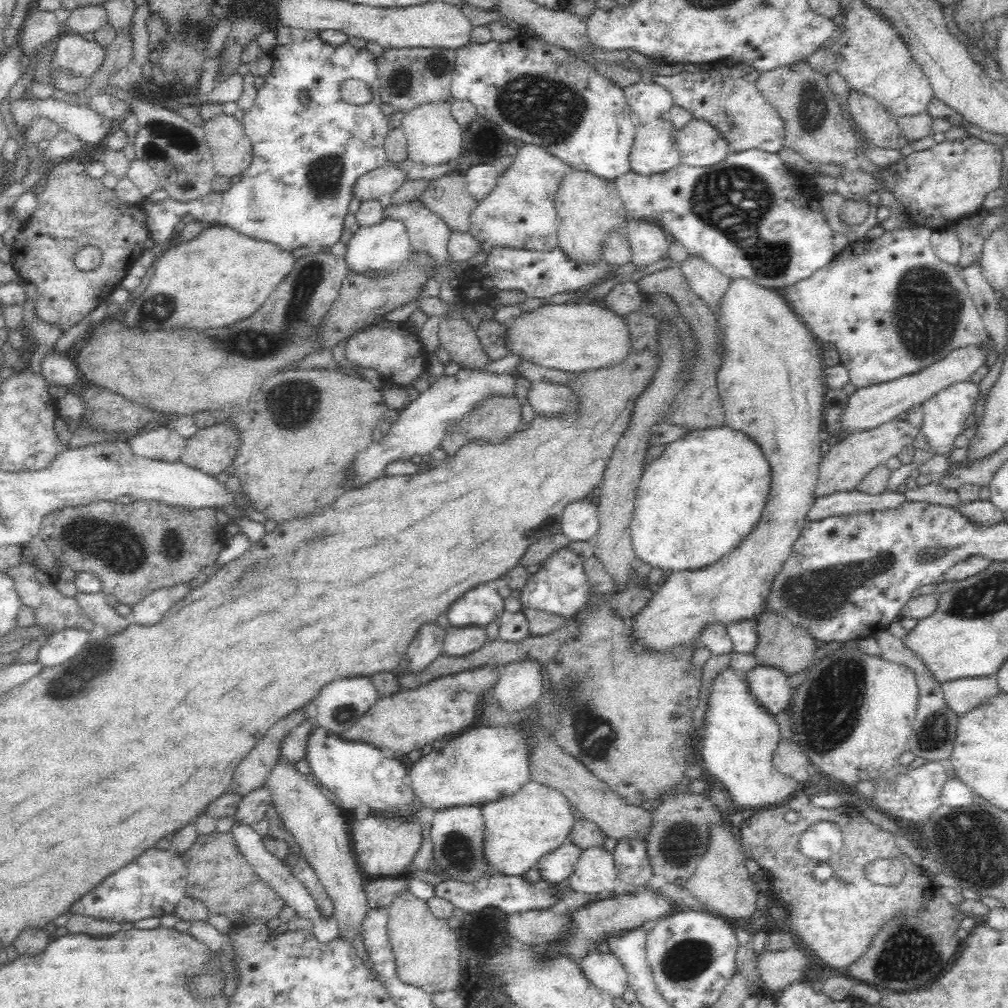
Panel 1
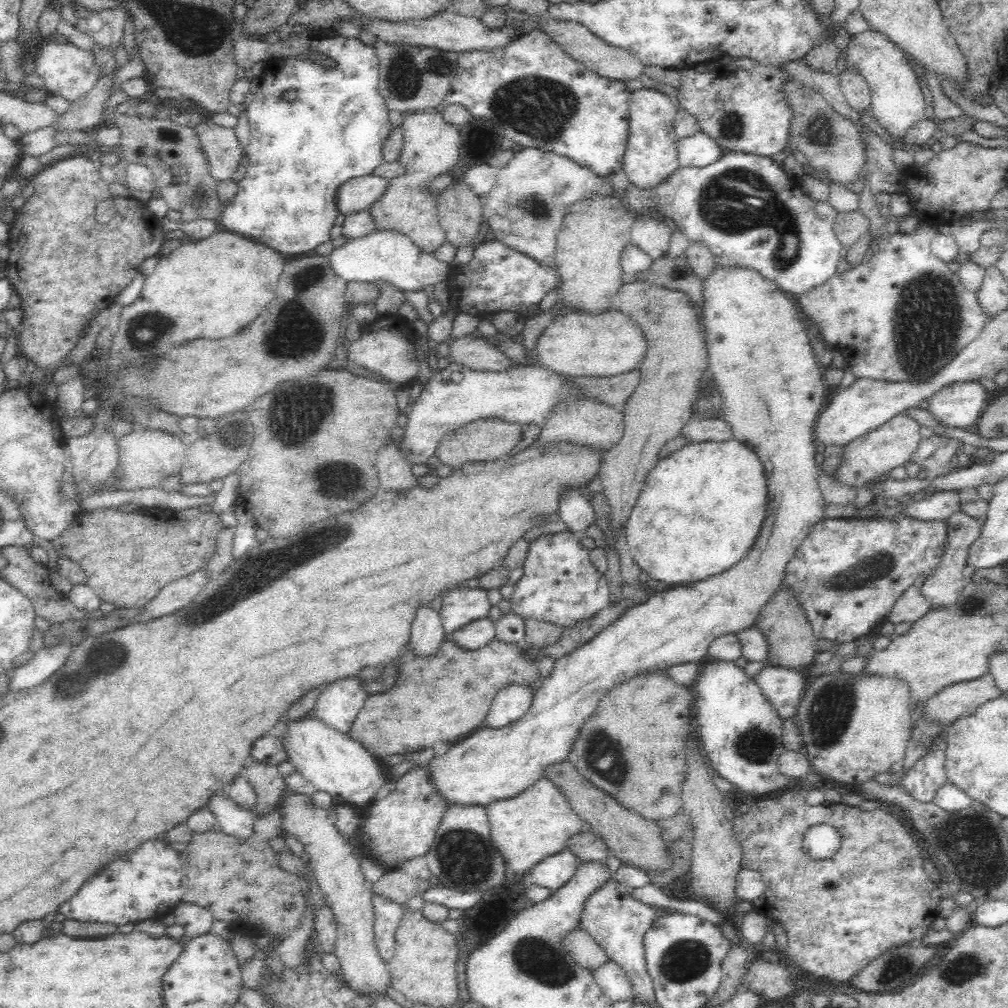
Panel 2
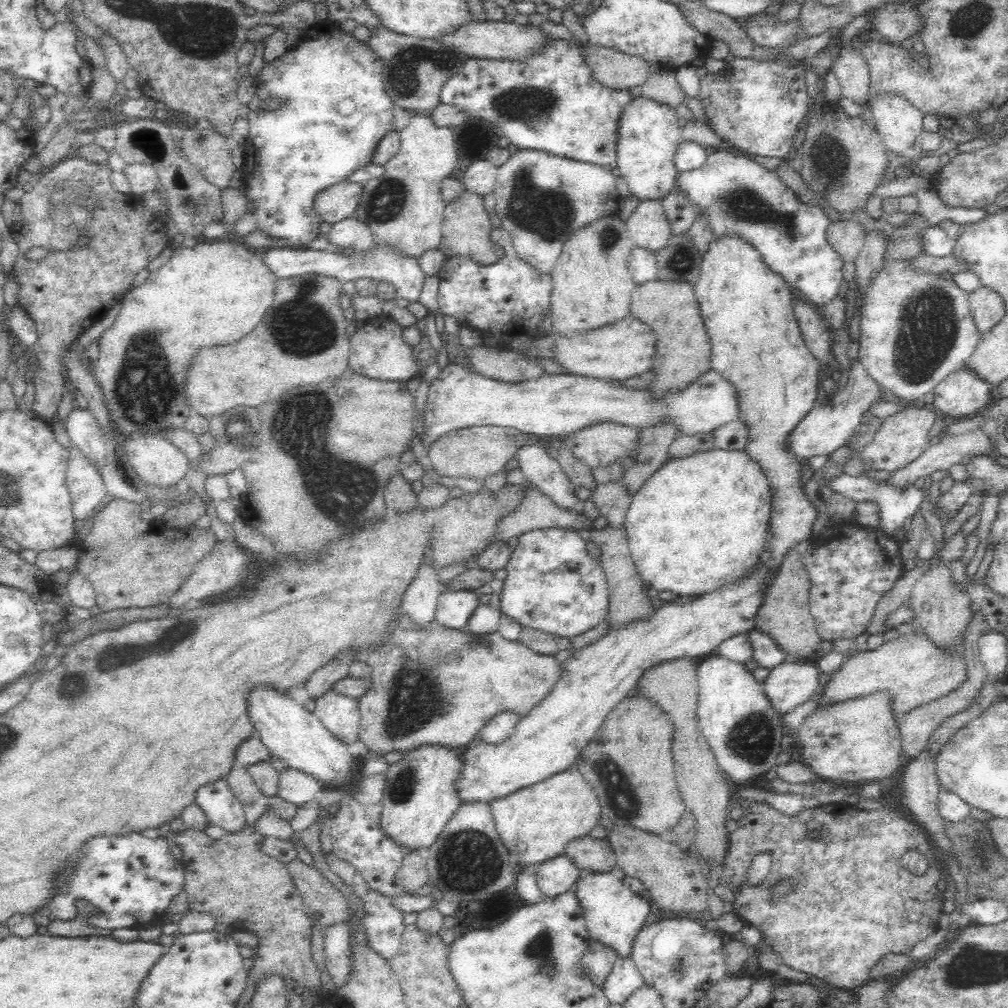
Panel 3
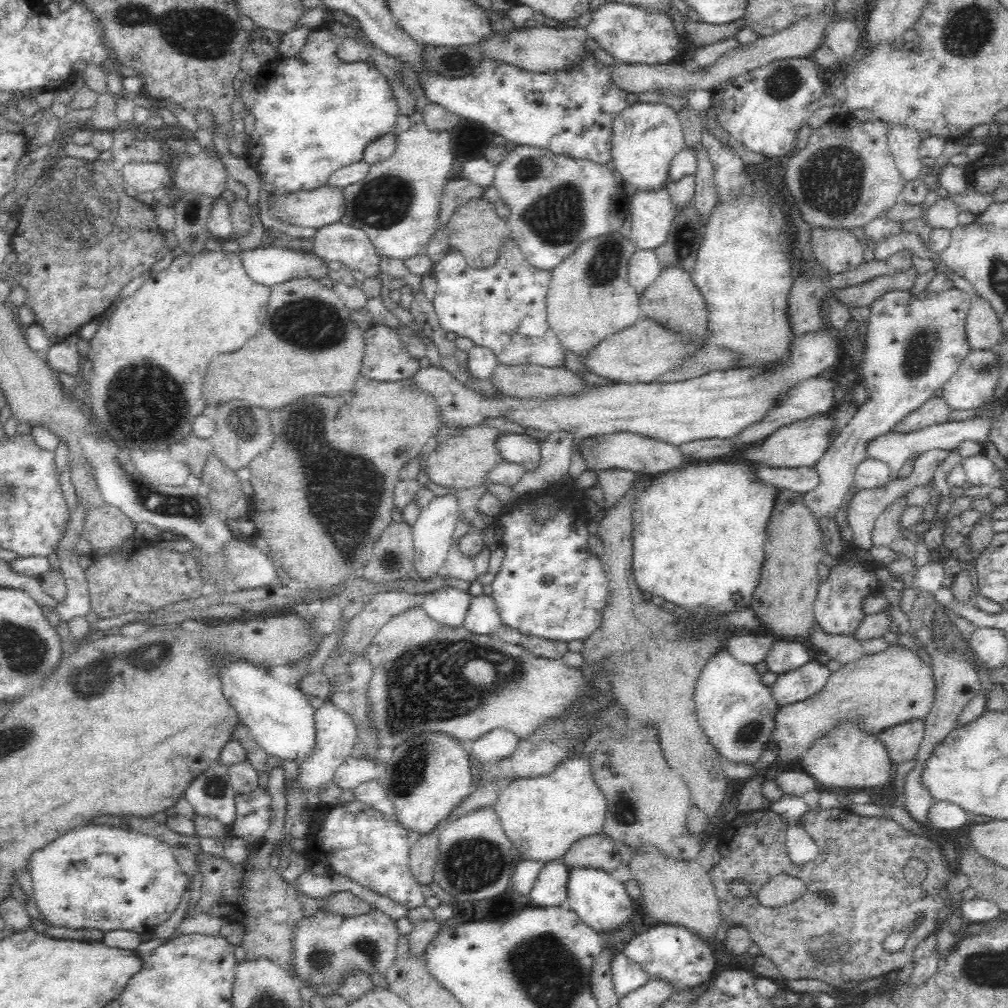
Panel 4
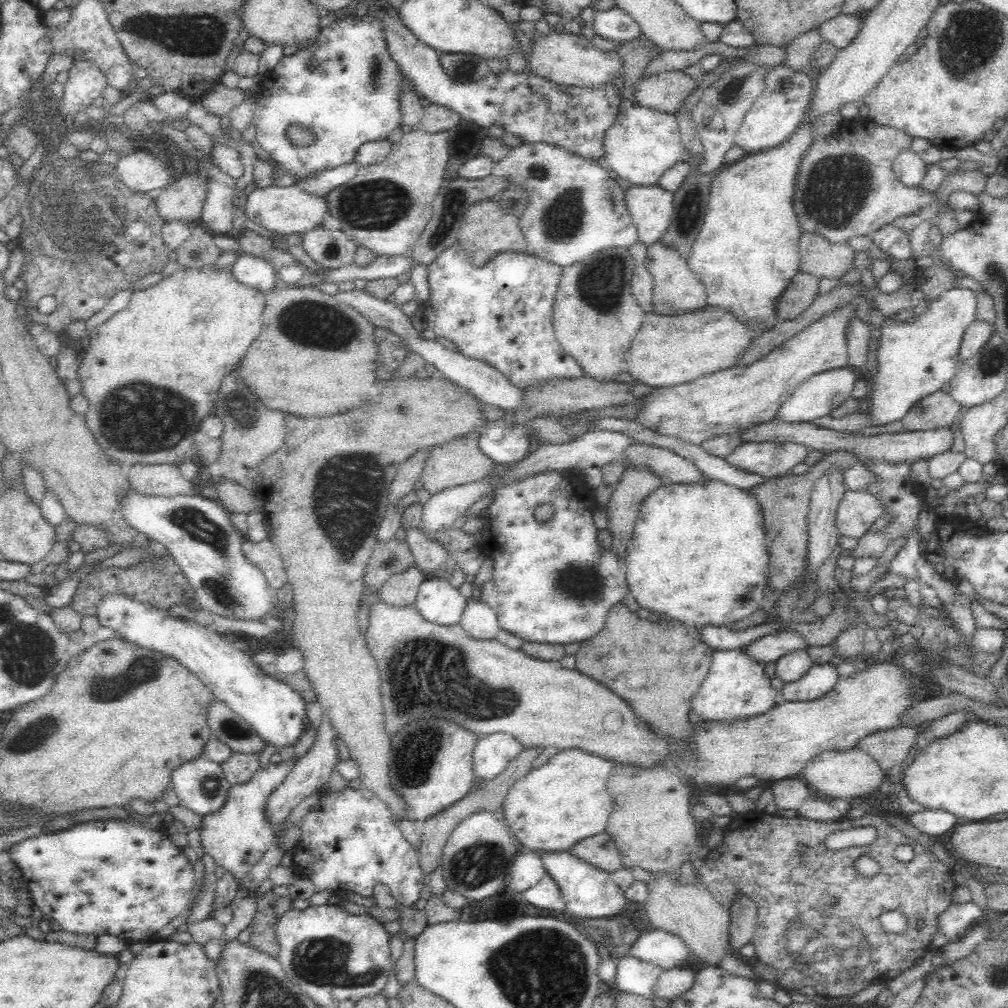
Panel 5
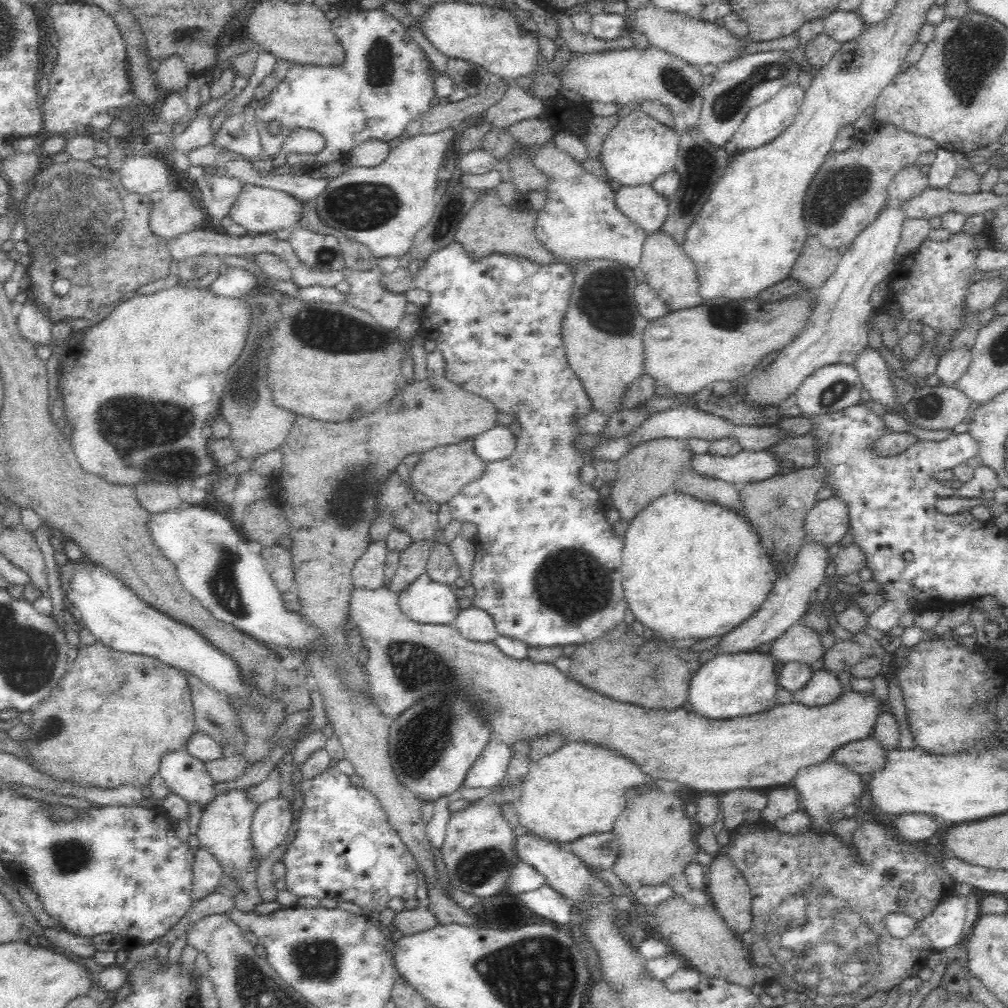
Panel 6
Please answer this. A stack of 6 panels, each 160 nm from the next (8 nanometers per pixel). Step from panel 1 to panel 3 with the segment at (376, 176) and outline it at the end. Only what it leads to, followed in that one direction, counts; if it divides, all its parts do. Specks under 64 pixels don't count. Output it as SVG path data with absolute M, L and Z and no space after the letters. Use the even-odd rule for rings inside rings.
M346 180L322 190L316 196L314 205L323 222L333 224L355 216L362 194L364 194L362 183Z

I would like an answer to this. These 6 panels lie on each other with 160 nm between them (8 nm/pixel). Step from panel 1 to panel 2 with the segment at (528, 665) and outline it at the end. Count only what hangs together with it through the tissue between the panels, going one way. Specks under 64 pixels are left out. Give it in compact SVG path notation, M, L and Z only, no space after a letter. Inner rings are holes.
M510 683L499 688L491 702L484 726L502 728L518 721L532 707L535 690L530 683Z

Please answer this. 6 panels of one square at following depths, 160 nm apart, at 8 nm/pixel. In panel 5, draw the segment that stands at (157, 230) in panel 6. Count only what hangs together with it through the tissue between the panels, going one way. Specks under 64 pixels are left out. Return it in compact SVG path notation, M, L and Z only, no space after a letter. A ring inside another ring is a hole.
M188 172L176 182L168 184L155 199L159 216L164 220L190 222L200 220L210 177L205 172Z

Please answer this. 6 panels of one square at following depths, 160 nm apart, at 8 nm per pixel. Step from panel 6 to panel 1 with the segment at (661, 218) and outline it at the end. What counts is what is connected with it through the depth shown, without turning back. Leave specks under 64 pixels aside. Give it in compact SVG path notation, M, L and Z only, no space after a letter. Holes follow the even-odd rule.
M639 219L627 220L630 267L645 268L666 258L670 238L656 224Z

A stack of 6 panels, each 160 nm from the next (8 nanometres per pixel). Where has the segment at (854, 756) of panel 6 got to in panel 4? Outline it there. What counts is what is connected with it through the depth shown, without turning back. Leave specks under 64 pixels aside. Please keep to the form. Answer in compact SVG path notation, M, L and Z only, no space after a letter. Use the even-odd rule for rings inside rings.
M918 718L880 732L879 736L890 751L894 763L900 764L915 758L926 733L925 727L925 718Z

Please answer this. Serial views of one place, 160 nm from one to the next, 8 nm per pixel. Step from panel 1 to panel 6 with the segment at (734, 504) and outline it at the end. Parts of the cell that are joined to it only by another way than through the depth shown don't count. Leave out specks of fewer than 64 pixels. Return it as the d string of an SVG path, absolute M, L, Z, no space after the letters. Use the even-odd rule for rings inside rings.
M669 490L656 500L646 505L642 512L630 522L624 537L624 548L621 556L621 570L623 574L624 596L627 607L632 610L638 620L647 630L651 632L662 632L672 636L672 639L685 639L688 637L700 637L701 639L724 635L735 629L743 620L746 620L753 612L756 612L769 595L774 581L778 577L774 562L769 556L767 548L762 545L760 534L746 516L745 509L727 508L718 505L717 502L706 502L694 496L684 494L678 490Z

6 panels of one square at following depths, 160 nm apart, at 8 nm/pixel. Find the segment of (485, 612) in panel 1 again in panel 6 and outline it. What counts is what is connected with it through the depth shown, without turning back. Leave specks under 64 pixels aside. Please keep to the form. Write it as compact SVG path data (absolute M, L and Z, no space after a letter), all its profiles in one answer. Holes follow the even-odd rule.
M425 572L408 590L398 594L400 608L414 621L450 625L465 603L454 595L455 587L434 582Z

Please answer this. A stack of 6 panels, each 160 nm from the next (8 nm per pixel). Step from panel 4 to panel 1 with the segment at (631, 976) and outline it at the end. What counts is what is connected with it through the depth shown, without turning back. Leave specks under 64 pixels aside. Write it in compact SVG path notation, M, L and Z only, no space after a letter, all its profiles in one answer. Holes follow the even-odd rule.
M597 950L578 961L582 974L590 983L612 998L622 997L629 986L627 972L622 961L614 953Z

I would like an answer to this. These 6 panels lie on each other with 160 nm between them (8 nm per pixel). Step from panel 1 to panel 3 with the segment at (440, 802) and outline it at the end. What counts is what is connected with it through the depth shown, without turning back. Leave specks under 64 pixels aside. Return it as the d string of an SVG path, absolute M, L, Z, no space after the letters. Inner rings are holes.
M727 237L720 243L713 240L710 251L703 256L700 279L693 290L703 325L712 344L711 369L727 380L734 389L738 409L737 419L747 430L743 449L750 458L761 465L769 480L772 508L767 528L768 536L759 560L741 577L718 585L718 588L710 592L671 597L662 606L654 607L646 616L609 629L604 636L600 636L588 646L578 650L572 649L572 654L560 662L558 680L555 680L546 693L546 698L542 698L540 704L530 708L526 716L521 716L518 725L506 740L493 744L477 739L459 750L462 768L454 782L454 788L461 802L489 803L540 783L554 774L567 770L568 767L573 767L579 752L594 738L608 712L618 704L618 701L626 698L644 672L664 662L674 662L680 658L698 660L702 656L708 656L723 640L754 629L758 609L764 604L764 598L770 586L774 584L778 568L784 562L786 554L789 554L792 548L800 547L807 542L811 538L810 534L818 515L824 517L804 491L802 484L804 459L800 459L798 453L790 447L792 430L797 428L802 418L817 405L816 398L822 383L818 381L818 370L821 370L819 363L809 352L794 314L795 293L788 288L780 275L770 271L762 263L760 255L750 245L734 237L732 239Z

